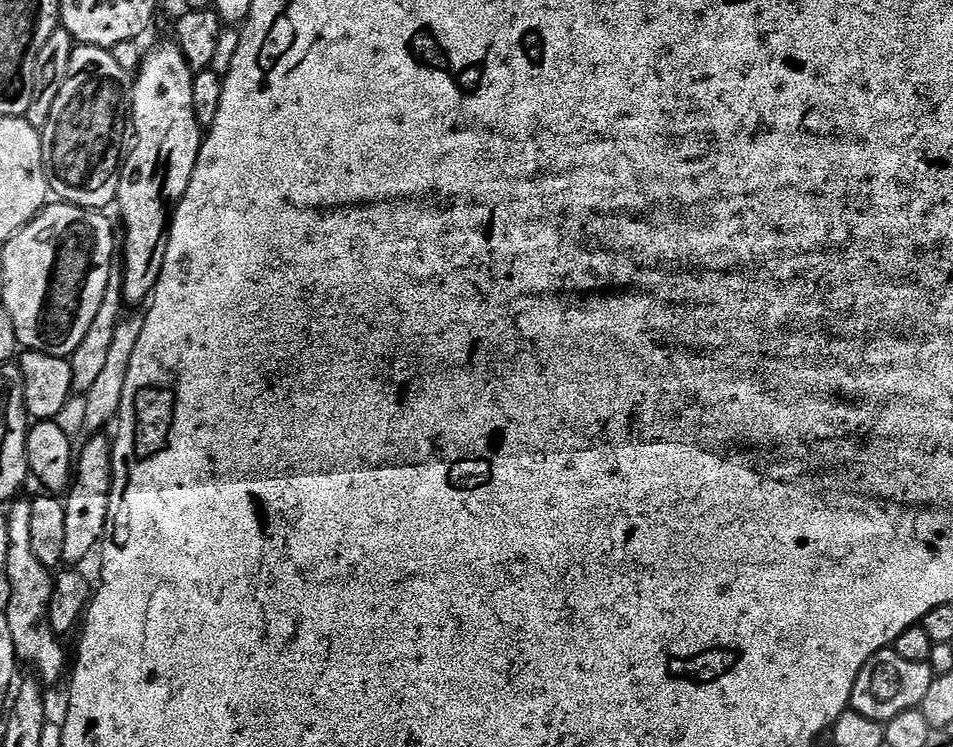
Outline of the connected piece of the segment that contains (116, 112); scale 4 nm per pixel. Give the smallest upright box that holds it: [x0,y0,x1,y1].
[40,44,130,210]

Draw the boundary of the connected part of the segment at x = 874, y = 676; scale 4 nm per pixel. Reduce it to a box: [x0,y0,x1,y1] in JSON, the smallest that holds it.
[851,648,933,722]

